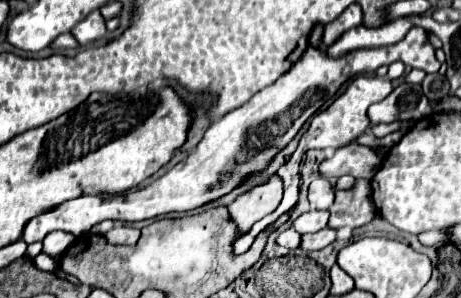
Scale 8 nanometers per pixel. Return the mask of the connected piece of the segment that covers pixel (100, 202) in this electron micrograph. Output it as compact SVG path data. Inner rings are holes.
M413 26L407 32L407 36L397 44L355 50L337 60L325 56L325 52L321 50L309 48L301 56L301 60L297 60L297 64L289 68L287 74L279 76L271 86L257 92L247 104L239 106L237 110L225 114L221 120L213 122L207 128L203 140L197 144L197 148L189 152L185 160L175 164L167 174L157 178L153 184L141 190L129 190L127 194L119 196L107 196L107 198L79 196L67 200L65 204L59 204L57 208L29 220L29 224L23 230L23 240L31 244L43 240L53 230L63 230L81 236L87 234L91 226L107 218L135 222L169 212L195 210L211 200L217 200L219 196L231 192L243 180L243 176L263 170L269 164L269 160L277 154L277 150L287 146L287 142L299 132L299 128L333 98L333 94L339 90L341 84L345 84L349 78L355 78L357 74L369 74L375 72L379 66L389 66L395 60L401 60L403 64L411 68L421 68L425 72L439 70L435 48L429 44L427 32L419 26ZM317 60L321 60L321 64L317 64Z

